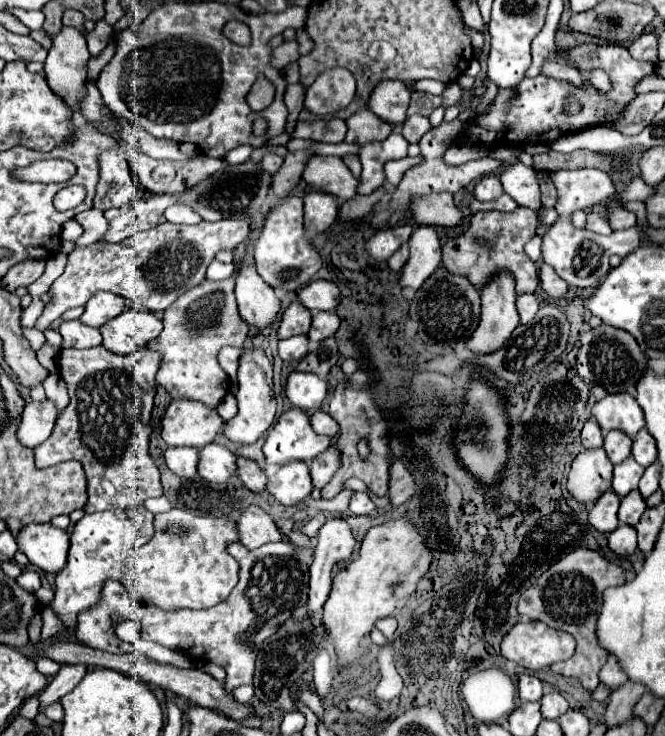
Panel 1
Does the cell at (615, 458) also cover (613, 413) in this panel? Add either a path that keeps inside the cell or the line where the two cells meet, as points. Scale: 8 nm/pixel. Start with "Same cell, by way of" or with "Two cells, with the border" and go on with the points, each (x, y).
Two cells, with the border (603, 435), (606, 435), (608, 432), (610, 432), (610, 430), (622, 430), (622, 432), (625, 432), (631, 439), (633, 439)

